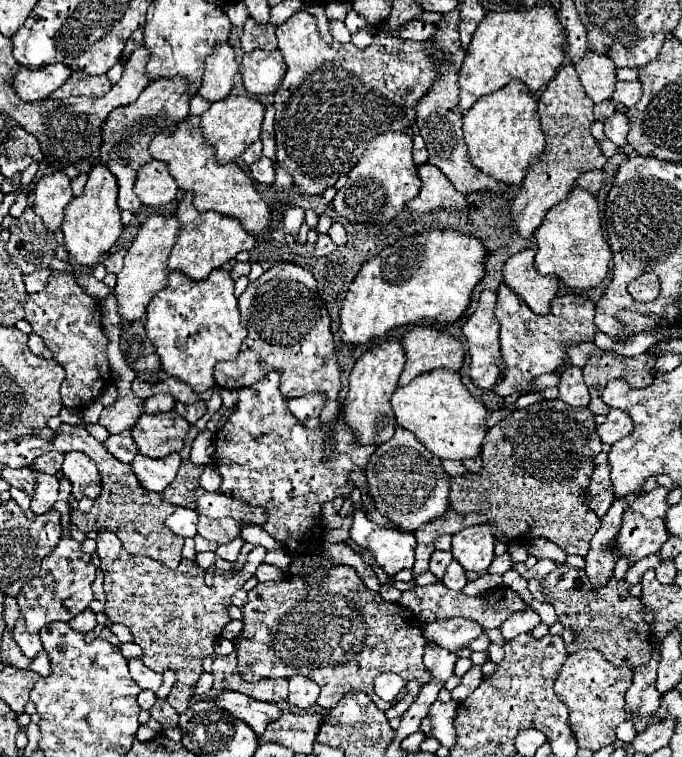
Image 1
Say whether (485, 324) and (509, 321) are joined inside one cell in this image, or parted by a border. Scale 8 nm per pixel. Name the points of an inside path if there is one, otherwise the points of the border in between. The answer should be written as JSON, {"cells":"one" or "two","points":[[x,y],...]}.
{"cells":"two","points":[[492,393],[494,386],[499,382],[503,374],[503,360],[499,343],[500,323],[494,314],[497,293]]}

